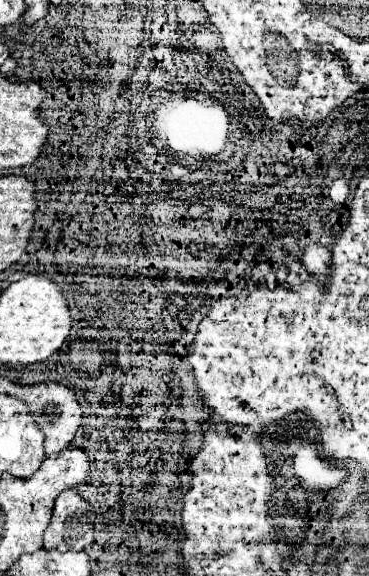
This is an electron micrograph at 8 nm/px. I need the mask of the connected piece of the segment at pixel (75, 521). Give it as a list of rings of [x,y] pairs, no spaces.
[[[67,489],[55,501],[53,519],[45,531],[45,549],[83,549],[87,545],[89,499],[79,489]]]

